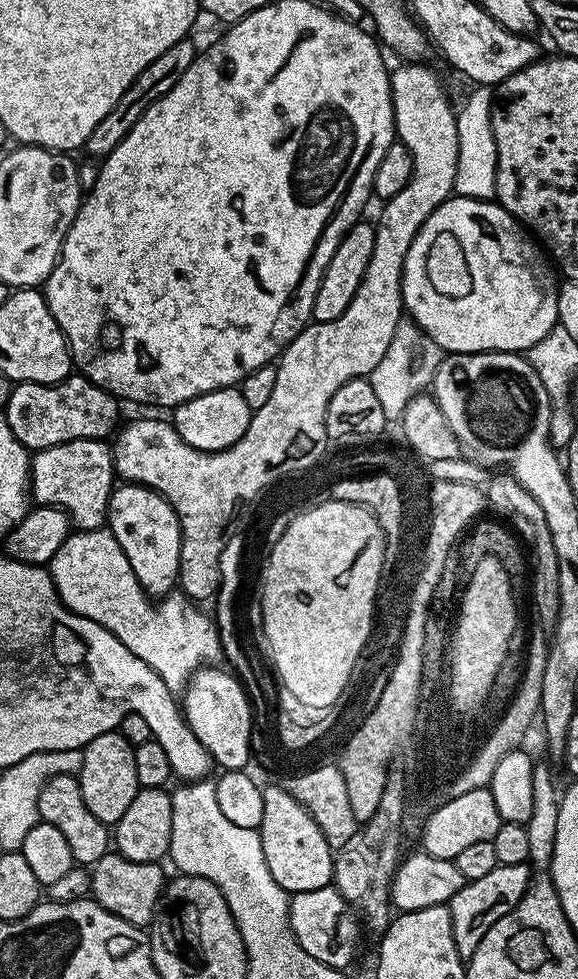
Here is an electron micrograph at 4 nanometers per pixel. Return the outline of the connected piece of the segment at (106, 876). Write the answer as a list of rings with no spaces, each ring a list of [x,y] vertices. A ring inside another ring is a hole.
[[[109,850],[98,863],[91,865],[91,899],[102,905],[110,914],[137,926],[151,925],[152,917],[160,906],[166,879],[159,863],[130,862],[115,850]]]

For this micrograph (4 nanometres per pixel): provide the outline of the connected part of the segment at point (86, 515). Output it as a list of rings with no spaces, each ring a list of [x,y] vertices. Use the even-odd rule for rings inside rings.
[[[75,440],[62,442],[58,446],[39,449],[31,457],[32,479],[30,496],[37,505],[49,508],[60,508],[68,513],[77,529],[89,532],[95,528],[105,527],[108,518],[108,503],[112,497],[112,489],[117,483],[116,467],[112,461],[112,448],[102,440]]]

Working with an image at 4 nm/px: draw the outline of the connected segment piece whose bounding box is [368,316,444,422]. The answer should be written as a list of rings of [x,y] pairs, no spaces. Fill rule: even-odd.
[[[411,317],[400,318],[389,349],[368,377],[371,386],[374,387],[374,394],[377,395],[378,402],[382,405],[385,421],[399,421],[408,402],[431,387],[443,357],[443,348],[418,327]]]

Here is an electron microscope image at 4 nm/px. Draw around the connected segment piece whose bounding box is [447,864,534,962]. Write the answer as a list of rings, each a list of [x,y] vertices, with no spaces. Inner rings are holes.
[[[497,864],[496,868],[490,870],[490,874],[485,874],[483,878],[467,881],[462,886],[462,890],[458,890],[458,894],[454,894],[454,898],[448,901],[450,922],[454,930],[454,946],[458,946],[461,960],[465,962],[471,960],[474,950],[478,950],[478,942],[482,942],[486,930],[490,930],[490,926],[494,926],[494,922],[498,922],[498,918],[510,914],[510,910],[514,910],[514,906],[518,906],[518,902],[522,902],[533,875],[533,869],[528,864],[518,866]]]

